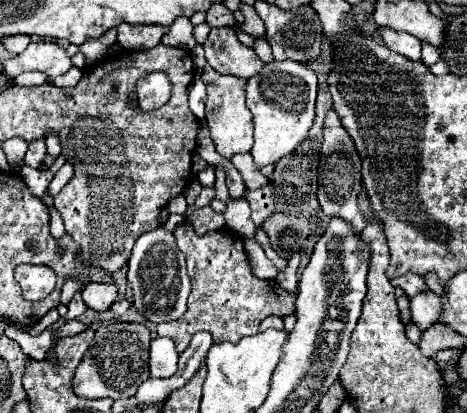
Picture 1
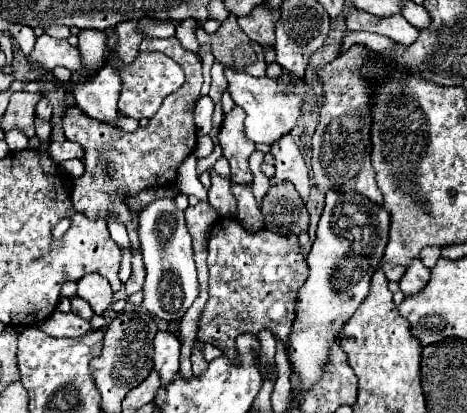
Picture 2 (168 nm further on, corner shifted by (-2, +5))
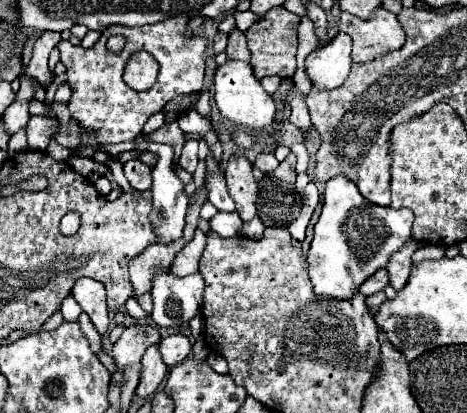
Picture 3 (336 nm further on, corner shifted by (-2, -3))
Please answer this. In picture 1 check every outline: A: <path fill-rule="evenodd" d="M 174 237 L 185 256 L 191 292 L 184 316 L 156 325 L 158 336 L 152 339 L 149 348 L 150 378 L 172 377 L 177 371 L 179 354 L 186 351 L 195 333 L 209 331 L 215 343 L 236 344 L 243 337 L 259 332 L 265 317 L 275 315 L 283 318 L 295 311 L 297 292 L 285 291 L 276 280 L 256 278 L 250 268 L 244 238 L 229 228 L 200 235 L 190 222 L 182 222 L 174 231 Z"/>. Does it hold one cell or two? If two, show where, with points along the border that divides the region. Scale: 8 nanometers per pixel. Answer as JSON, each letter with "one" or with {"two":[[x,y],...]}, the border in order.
{"A":{"two":[[158,336],[167,336],[179,353]]}}

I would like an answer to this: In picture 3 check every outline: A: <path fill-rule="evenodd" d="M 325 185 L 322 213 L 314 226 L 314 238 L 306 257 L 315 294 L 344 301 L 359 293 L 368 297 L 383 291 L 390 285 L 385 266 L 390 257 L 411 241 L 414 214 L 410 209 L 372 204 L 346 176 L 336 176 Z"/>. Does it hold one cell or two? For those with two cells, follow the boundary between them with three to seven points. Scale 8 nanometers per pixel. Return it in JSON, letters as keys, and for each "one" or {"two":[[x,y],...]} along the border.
{"A":{"two":[[384,267],[380,267],[358,289],[359,292]]}}

